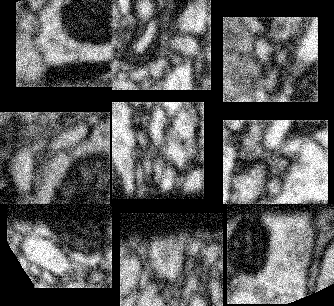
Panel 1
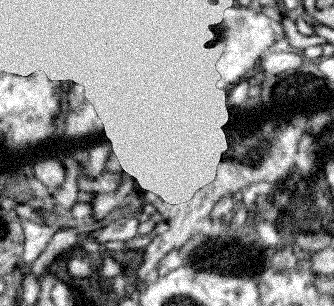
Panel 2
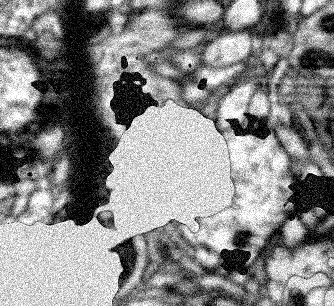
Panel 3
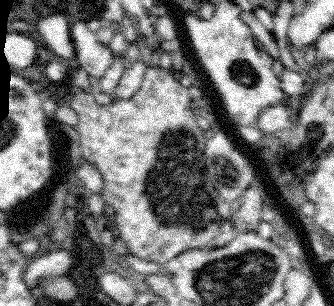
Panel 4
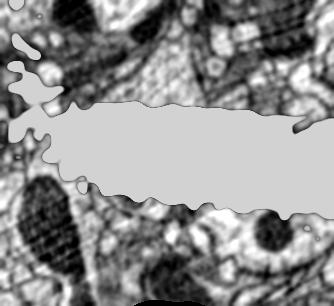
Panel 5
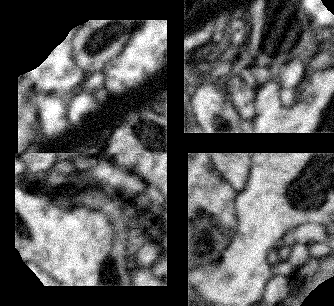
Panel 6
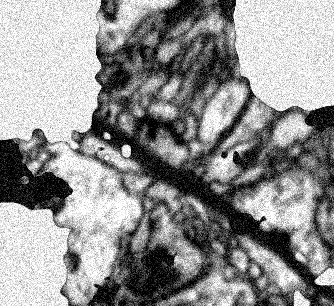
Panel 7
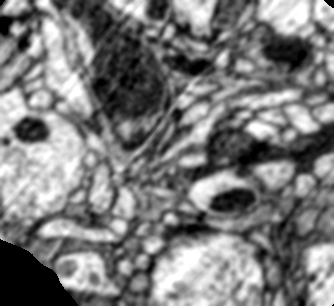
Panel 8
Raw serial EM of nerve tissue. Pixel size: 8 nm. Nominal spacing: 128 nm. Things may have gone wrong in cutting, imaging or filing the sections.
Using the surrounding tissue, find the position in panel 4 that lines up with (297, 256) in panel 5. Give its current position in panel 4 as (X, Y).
(268, 51)

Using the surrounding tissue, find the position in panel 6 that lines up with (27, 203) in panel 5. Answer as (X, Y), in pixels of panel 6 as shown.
(316, 209)

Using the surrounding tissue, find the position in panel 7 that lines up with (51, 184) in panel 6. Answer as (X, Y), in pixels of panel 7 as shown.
(169, 30)

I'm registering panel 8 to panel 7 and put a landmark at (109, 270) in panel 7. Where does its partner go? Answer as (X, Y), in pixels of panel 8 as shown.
(47, 213)

